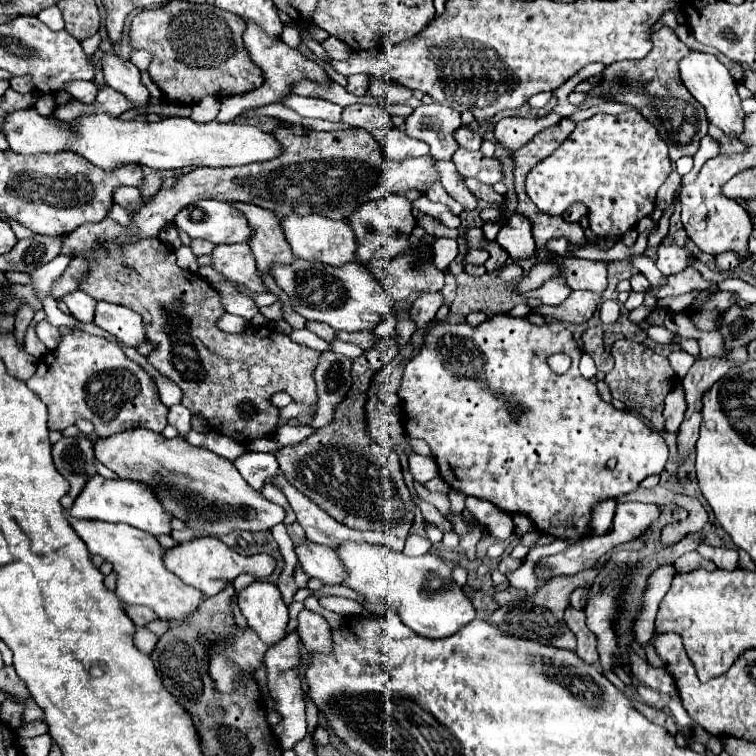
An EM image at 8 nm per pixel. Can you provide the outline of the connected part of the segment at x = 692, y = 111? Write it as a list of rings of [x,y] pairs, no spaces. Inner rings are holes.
[[[663,26],[653,36],[653,50],[641,58],[641,60],[623,60],[609,64],[603,72],[601,86],[593,88],[589,94],[571,92],[569,102],[581,104],[589,96],[611,96],[617,102],[629,104],[631,108],[639,110],[661,134],[661,138],[669,146],[669,160],[677,162],[681,156],[693,156],[699,148],[699,140],[707,136],[707,116],[703,106],[695,102],[695,98],[687,92],[679,78],[677,62],[681,56],[687,54],[687,46],[675,36],[675,32],[667,26]],[[687,102],[687,104],[685,104]]]

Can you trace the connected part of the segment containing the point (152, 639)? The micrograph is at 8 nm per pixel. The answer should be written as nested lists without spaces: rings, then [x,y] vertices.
[[[137,628],[137,632],[135,632],[135,646],[139,646],[139,650],[143,650],[143,652],[147,652],[147,654],[153,652],[157,640],[159,640],[159,638],[157,638],[153,632],[145,630],[145,628]]]

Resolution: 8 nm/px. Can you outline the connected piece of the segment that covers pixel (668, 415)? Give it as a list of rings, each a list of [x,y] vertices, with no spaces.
[[[675,388],[667,394],[665,398],[665,430],[667,432],[677,432],[679,424],[683,422],[683,412],[685,412],[685,396],[683,396],[683,388]]]

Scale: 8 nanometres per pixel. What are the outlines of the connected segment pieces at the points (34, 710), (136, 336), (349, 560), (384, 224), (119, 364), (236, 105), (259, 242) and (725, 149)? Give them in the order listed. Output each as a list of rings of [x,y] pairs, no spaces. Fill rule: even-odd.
[[[31,700],[31,708],[25,710],[25,714],[23,714],[23,718],[21,718],[21,726],[27,726],[27,724],[37,722],[37,720],[45,720],[45,718],[43,718],[43,710]]]
[[[103,300],[97,302],[93,324],[103,328],[105,332],[117,336],[123,344],[127,344],[131,348],[135,348],[139,342],[145,340],[141,316],[119,304],[103,302]]]
[[[341,542],[335,552],[347,572],[341,584],[363,596],[363,608],[371,614],[383,614],[385,608],[395,608],[403,624],[425,638],[447,638],[475,618],[471,600],[453,580],[453,570],[459,566],[455,560],[433,552],[407,556],[367,542]]]
[[[389,194],[387,198],[371,200],[365,202],[363,206],[355,208],[353,214],[347,218],[351,230],[355,232],[357,238],[357,252],[355,258],[363,264],[371,260],[385,260],[385,258],[395,258],[401,256],[409,250],[409,236],[415,228],[415,218],[411,214],[411,200],[407,200],[401,194]]]
[[[71,328],[69,334],[61,336],[59,346],[51,352],[47,352],[39,362],[37,362],[37,372],[27,380],[27,386],[39,394],[39,398],[47,404],[49,408],[49,430],[51,432],[63,432],[65,428],[73,426],[77,420],[85,418],[95,424],[95,434],[105,438],[117,432],[123,432],[127,428],[149,428],[163,432],[167,426],[167,406],[161,402],[157,386],[153,378],[135,362],[131,362],[125,352],[111,340],[103,336],[93,336],[87,334],[79,328]]]
[[[245,20],[245,24],[247,24],[247,28],[245,28],[245,46],[249,50],[251,60],[263,70],[265,82],[253,92],[223,98],[221,100],[221,112],[217,116],[219,122],[233,122],[235,116],[239,116],[245,108],[255,108],[255,106],[265,106],[265,104],[277,102],[279,98],[289,94],[289,84],[301,80],[301,78],[311,78],[311,80],[317,80],[317,82],[327,82],[329,80],[325,70],[319,64],[315,64],[313,60],[305,58],[297,48],[291,48],[291,46],[287,46],[285,42],[281,42],[277,38],[271,38],[265,30],[259,30],[259,26],[255,26],[255,22]]]
[[[231,202],[235,210],[239,210],[245,218],[247,224],[251,226],[251,250],[257,260],[257,268],[267,274],[267,268],[273,262],[283,262],[289,264],[293,260],[293,252],[283,236],[283,230],[279,226],[279,218],[263,210],[261,206],[249,204],[249,202]]]
[[[719,134],[717,138],[721,140],[721,152],[723,152],[723,154],[731,154],[731,152],[743,152],[743,150],[745,150],[745,144],[741,144],[739,140],[729,140],[729,138],[725,138],[723,134]]]

